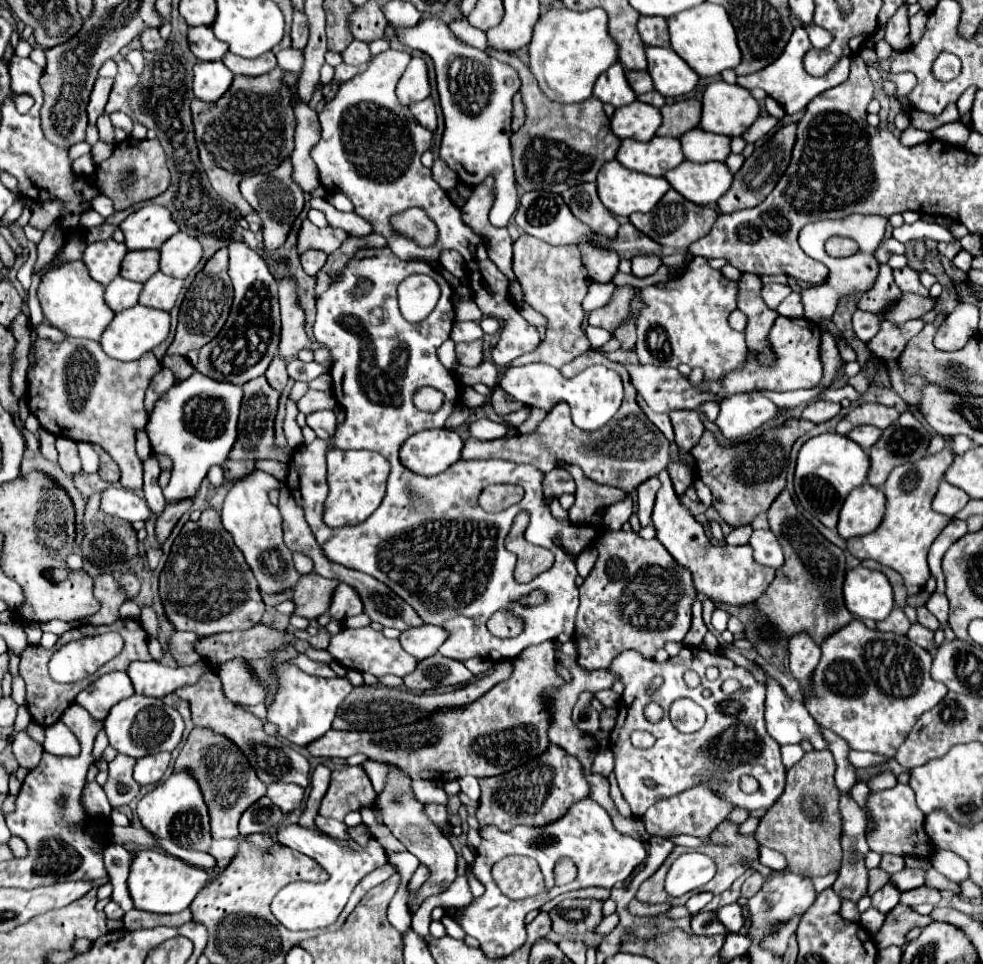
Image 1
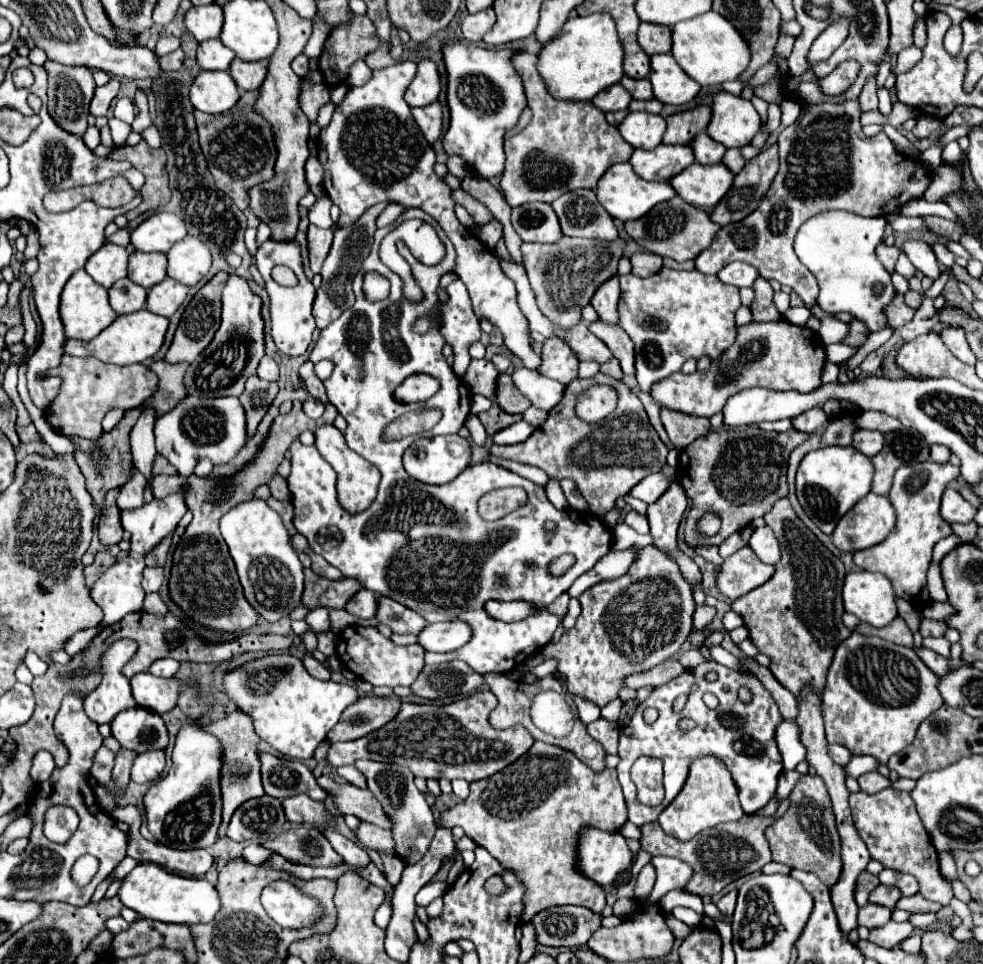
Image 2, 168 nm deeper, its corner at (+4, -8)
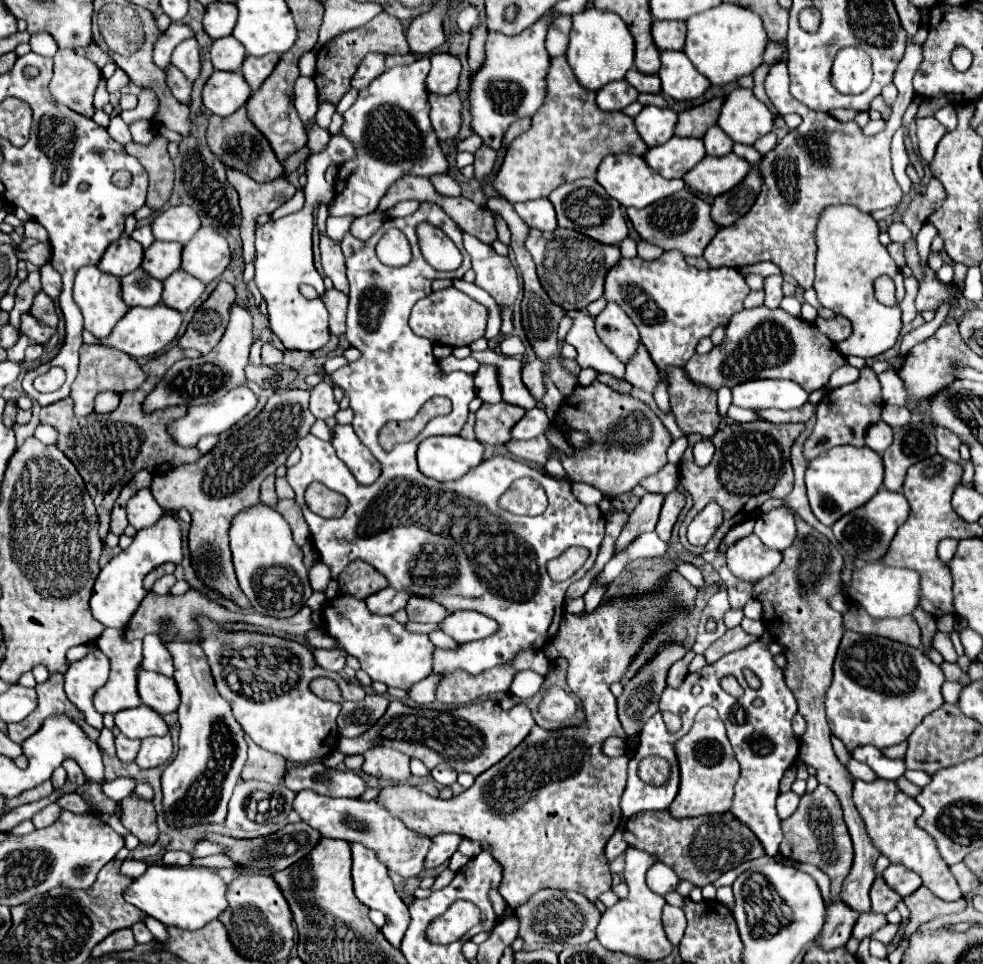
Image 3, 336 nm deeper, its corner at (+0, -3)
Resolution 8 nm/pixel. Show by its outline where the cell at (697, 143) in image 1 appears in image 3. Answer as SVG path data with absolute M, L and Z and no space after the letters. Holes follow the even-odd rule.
M712 126L702 140L706 146L706 154L710 154L710 156L726 156L732 152L732 146L734 146L732 138L728 134L724 134L724 130L720 126Z

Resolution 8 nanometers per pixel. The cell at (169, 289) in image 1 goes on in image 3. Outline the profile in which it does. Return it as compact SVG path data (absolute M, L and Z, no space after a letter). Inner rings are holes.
M176 270L164 280L162 302L178 312L186 312L202 292L204 284L198 278L186 274L184 270Z

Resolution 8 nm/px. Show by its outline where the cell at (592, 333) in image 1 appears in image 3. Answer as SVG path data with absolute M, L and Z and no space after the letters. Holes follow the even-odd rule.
M564 312L564 316L572 318L572 328L564 340L576 348L578 364L582 368L594 368L596 372L624 378L624 364L598 340L594 318L588 312Z

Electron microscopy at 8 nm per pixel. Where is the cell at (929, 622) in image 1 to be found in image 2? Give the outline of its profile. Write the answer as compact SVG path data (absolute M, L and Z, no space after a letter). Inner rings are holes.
M925 637L923 638L923 646L944 656L948 660L950 659L951 643L949 643L944 637L940 638Z

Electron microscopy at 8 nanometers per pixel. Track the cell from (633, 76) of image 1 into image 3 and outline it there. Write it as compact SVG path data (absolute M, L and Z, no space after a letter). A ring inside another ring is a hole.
M630 70L626 74L626 80L638 90L638 92L652 92L652 94L658 94L660 92L660 78L654 74L642 74L638 70Z

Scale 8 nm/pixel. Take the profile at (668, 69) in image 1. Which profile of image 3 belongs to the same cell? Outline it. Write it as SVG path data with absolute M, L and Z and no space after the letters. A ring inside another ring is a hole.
M662 52L662 68L658 72L662 80L662 94L674 100L694 100L706 92L710 82L694 68L684 52Z

